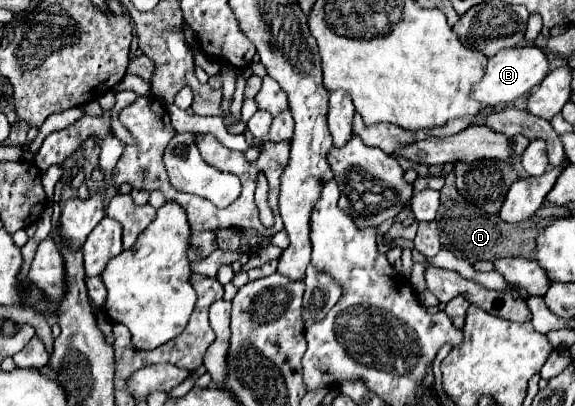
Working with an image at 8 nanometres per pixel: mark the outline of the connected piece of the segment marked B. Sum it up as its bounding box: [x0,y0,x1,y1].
[471,46,549,108]

